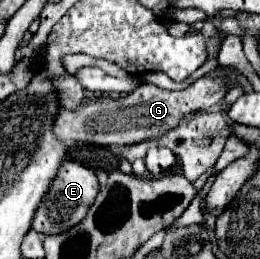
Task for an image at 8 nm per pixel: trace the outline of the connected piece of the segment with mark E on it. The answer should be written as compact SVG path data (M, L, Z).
M65 160L61 164L61 170L59 170L57 178L53 180L45 200L41 202L41 206L33 218L33 230L41 232L41 234L61 234L61 232L77 226L77 222L81 222L81 218L85 218L85 212L89 212L89 206L93 206L97 194L99 194L99 182L97 182L95 172L79 162Z

